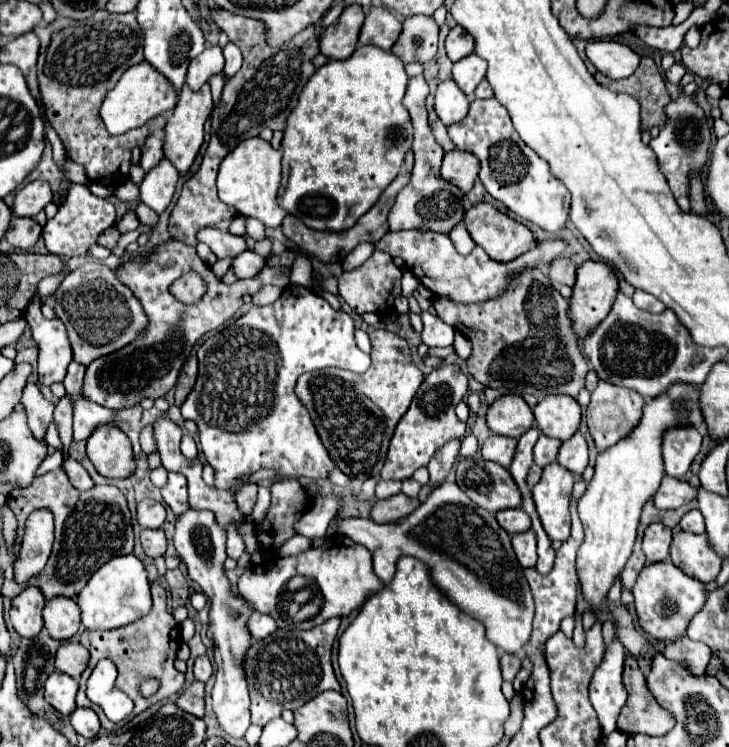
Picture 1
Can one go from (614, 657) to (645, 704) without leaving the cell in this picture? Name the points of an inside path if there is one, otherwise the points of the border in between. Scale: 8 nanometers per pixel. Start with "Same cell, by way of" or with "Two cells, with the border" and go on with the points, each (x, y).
Two cells, with the border (617, 730), (618, 717), (628, 698), (628, 692), (623, 684), (623, 666), (626, 654)

